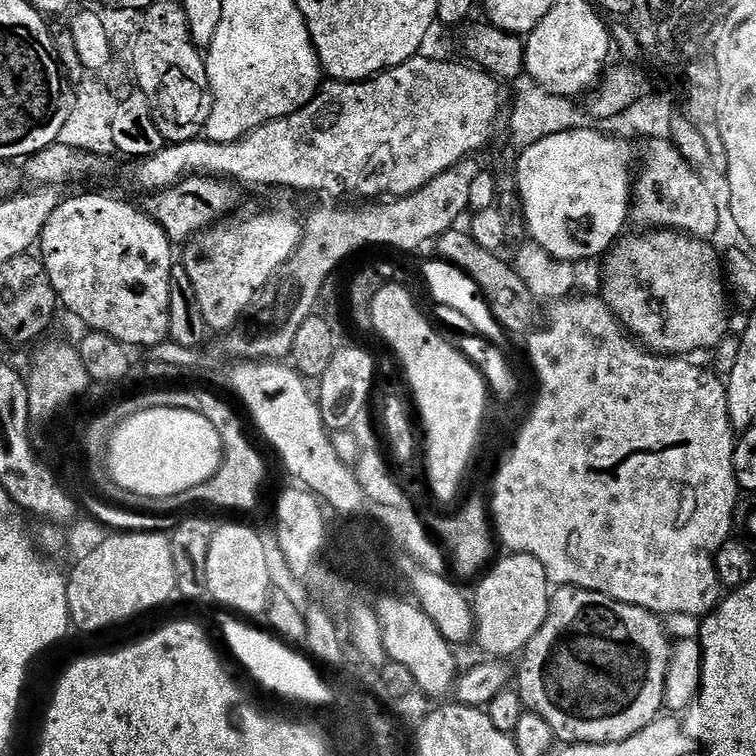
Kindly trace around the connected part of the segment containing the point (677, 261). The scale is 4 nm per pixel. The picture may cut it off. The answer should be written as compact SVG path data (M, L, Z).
M648 230L643 234L644 236L628 236L629 234L621 235L620 239L612 245L610 251L603 257L603 287L602 287L602 298L608 304L609 308L615 312L617 318L621 322L628 322L628 319L632 316L632 308L634 308L633 301L628 299L628 280L637 280L640 284L647 282L647 284L654 290L654 301L661 304L664 307L664 316L662 315L662 323L666 330L666 339L664 344L656 344L654 346L655 351L660 354L667 354L670 356L683 357L685 354L692 354L688 352L700 352L703 348L712 348L724 335L728 332L728 300L730 304L730 292L726 287L726 272L722 267L722 256L719 256L714 249L711 248L709 241L704 238L697 238L694 236L687 235L682 232L675 230Z

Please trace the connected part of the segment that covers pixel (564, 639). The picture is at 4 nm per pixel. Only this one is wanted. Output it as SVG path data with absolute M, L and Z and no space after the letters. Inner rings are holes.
M560 586L551 593L548 602L548 613L546 622L542 622L542 630L534 634L534 638L525 646L520 663L520 684L518 691L524 699L524 707L529 712L537 712L546 722L550 722L552 733L556 735L557 741L565 744L605 744L606 742L622 742L638 730L642 730L650 722L654 722L661 715L664 708L664 691L666 690L666 670L672 657L672 644L669 634L665 628L665 621L657 613L648 612L626 602L618 602L601 592L586 590L585 588L573 588L571 586Z

